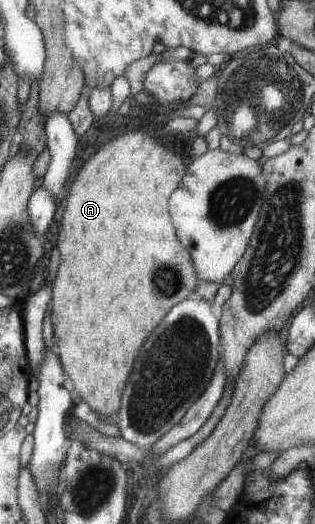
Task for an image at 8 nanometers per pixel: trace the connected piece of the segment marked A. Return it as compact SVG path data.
M144 130L127 132L106 142L106 144L102 144L95 154L90 155L88 160L80 162L70 177L71 180L66 190L64 206L58 217L56 242L54 242L58 247L58 252L60 252L58 274L62 274L62 278L58 282L53 281L51 288L51 310L49 316L53 326L52 342L58 356L62 354L60 356L61 367L73 395L86 402L89 408L105 422L108 422L109 417L115 413L117 414L121 390L124 388L126 379L132 370L134 359L138 354L138 350L140 350L140 346L142 346L142 342L158 326L160 320L164 318L164 315L172 306L182 299L186 299L186 294L196 284L197 272L193 266L189 251L185 247L180 246L180 242L176 238L176 232L174 232L174 226L170 224L172 219L169 215L168 196L177 188L182 177L184 177L184 164L182 164L180 155L170 151L163 144L158 144Z

